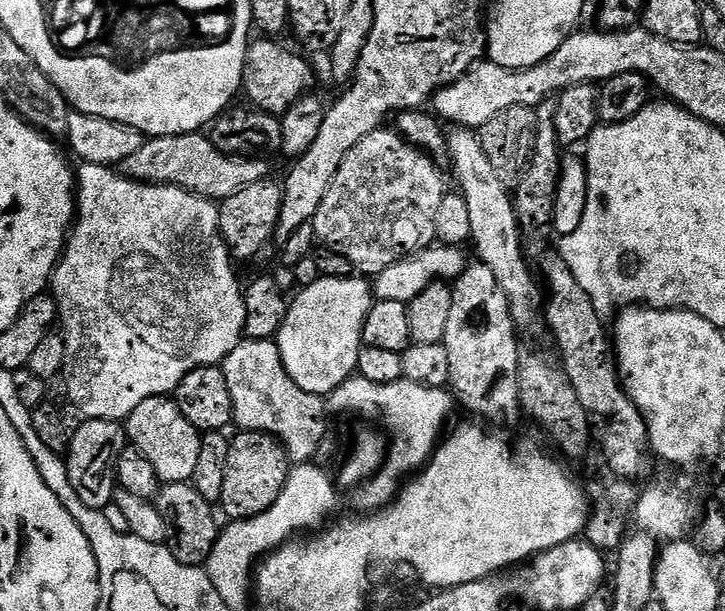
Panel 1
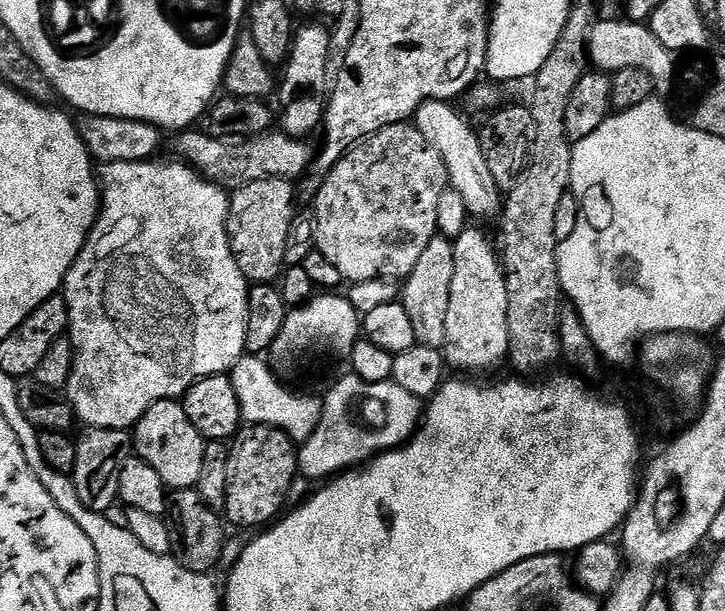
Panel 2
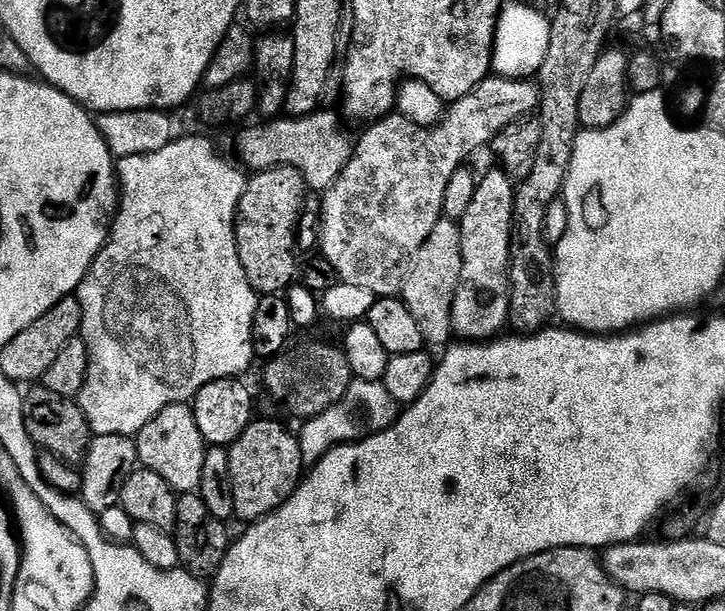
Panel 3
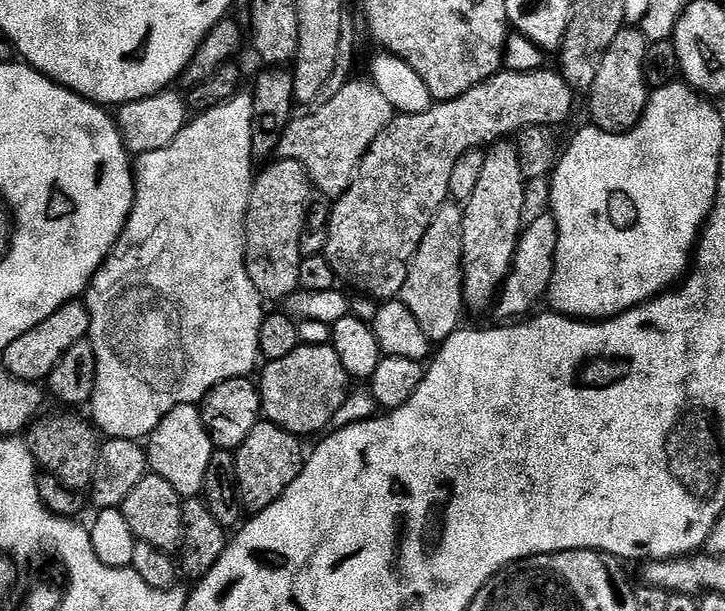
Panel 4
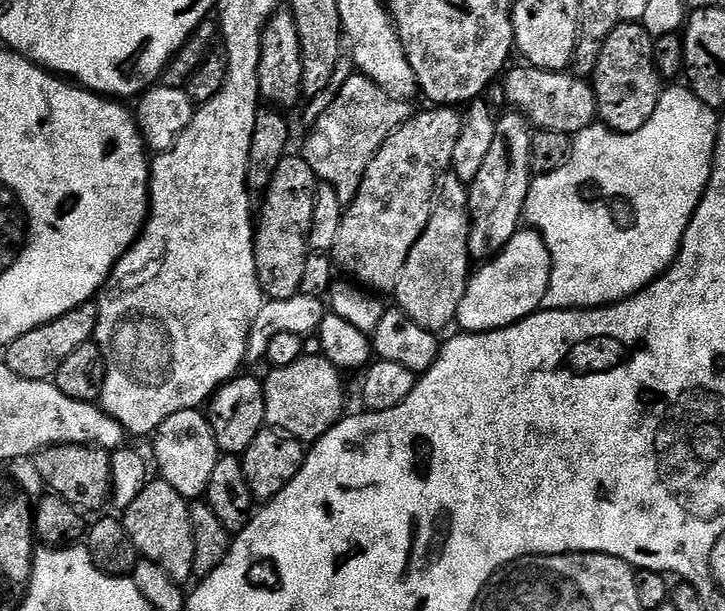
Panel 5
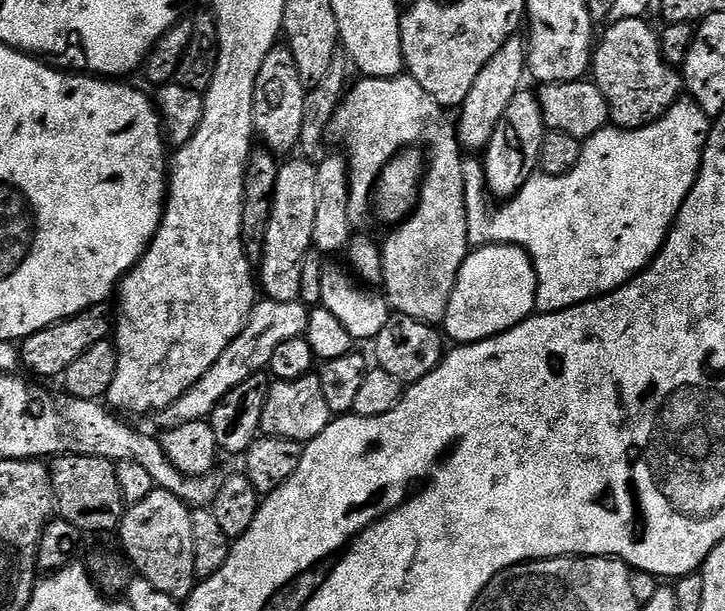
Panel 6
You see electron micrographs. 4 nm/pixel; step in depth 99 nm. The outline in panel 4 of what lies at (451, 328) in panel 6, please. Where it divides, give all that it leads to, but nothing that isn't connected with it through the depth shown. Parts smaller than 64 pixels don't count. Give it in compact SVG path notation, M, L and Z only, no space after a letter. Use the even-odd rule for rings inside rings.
M551 214L536 216L525 223L520 242L516 246L516 256L512 260L512 270L504 279L500 295L494 301L494 312L501 316L501 321L508 322L513 318L524 318L533 311L539 300L543 301L548 294L550 278L558 250L558 222ZM529 311L529 312L528 312ZM511 316L516 316L512 317ZM509 319L509 320L508 320Z

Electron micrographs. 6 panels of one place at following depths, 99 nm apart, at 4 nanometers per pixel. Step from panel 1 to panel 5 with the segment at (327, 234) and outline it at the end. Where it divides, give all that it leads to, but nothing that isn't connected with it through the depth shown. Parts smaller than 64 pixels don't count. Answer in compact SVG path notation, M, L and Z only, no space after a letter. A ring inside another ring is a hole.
M531 66L523 67L509 67L503 73L504 100L509 109L521 112L533 129L558 130L565 132L567 136L575 137L576 133L597 123L596 95L587 79L568 70L551 72ZM432 106L429 109L429 112L417 111L401 128L394 130L394 134L386 138L386 142L382 142L378 154L374 154L362 178L362 186L354 202L345 207L344 217L338 226L338 238L334 238L330 255L335 267L339 271L341 268L348 275L345 277L376 294L395 293L402 266L406 266L406 258L410 250L414 250L414 242L422 238L430 222L438 185L442 174L451 169L454 146L464 125L461 113L455 107Z

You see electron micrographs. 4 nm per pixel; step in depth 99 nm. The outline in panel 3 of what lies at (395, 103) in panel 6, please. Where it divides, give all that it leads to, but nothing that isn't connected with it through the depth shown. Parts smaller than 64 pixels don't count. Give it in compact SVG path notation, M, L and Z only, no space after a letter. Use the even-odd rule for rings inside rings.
M317 110L308 116L285 115L246 129L236 144L240 151L239 163L252 174L278 166L290 166L302 173L305 185L313 193L327 192L350 162L354 140L348 137L347 130L340 125L339 115L336 117L334 113L324 111ZM441 218L438 226L430 230L430 238L422 242L422 250L414 254L414 258L408 264L408 277L404 283L402 299L404 305L414 314L414 319L418 322L418 327L422 329L422 338L425 345L432 344L447 345L448 339L453 339L452 330L452 307L454 306L454 294L458 290L458 282L462 278L462 234L457 221Z

